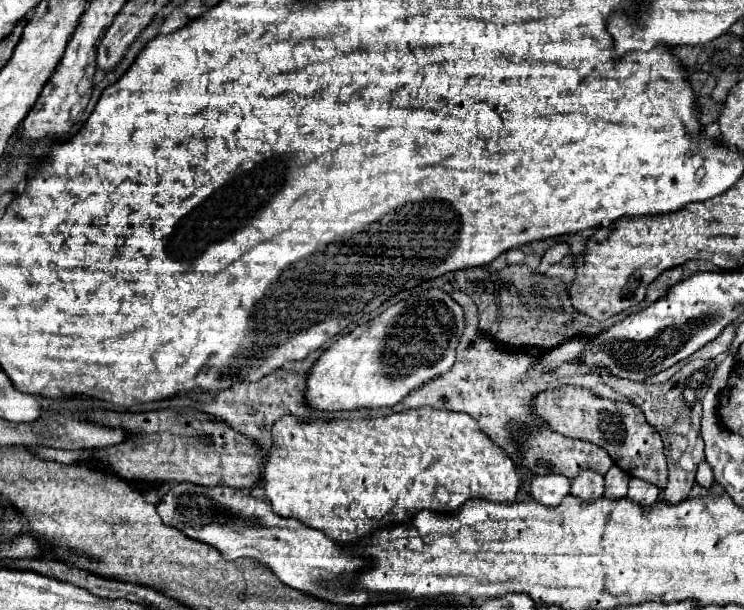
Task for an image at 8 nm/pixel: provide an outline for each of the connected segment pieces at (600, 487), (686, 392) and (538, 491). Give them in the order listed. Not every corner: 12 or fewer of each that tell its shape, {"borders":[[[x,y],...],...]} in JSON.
{"borders":[[[596,472],[572,480],[572,496],[592,502],[604,494]],[[692,360],[664,384],[604,376],[662,436],[678,504],[704,456],[700,400],[716,364]],[[536,476],[532,498],[556,508],[570,494],[564,476]]]}

